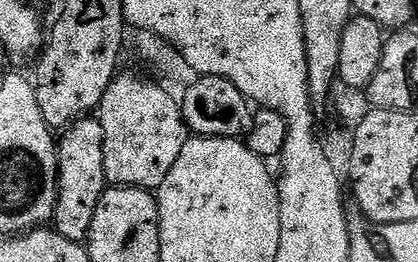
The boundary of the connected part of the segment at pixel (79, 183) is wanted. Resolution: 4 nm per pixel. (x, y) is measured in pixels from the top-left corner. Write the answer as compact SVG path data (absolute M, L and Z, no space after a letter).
M84 118L75 121L58 137L57 147L59 189L55 202L53 228L61 234L61 238L69 238L69 242L83 244L89 234L89 226L93 226L93 213L97 211L97 202L101 202L101 194L104 188L108 187L103 131L98 119Z

